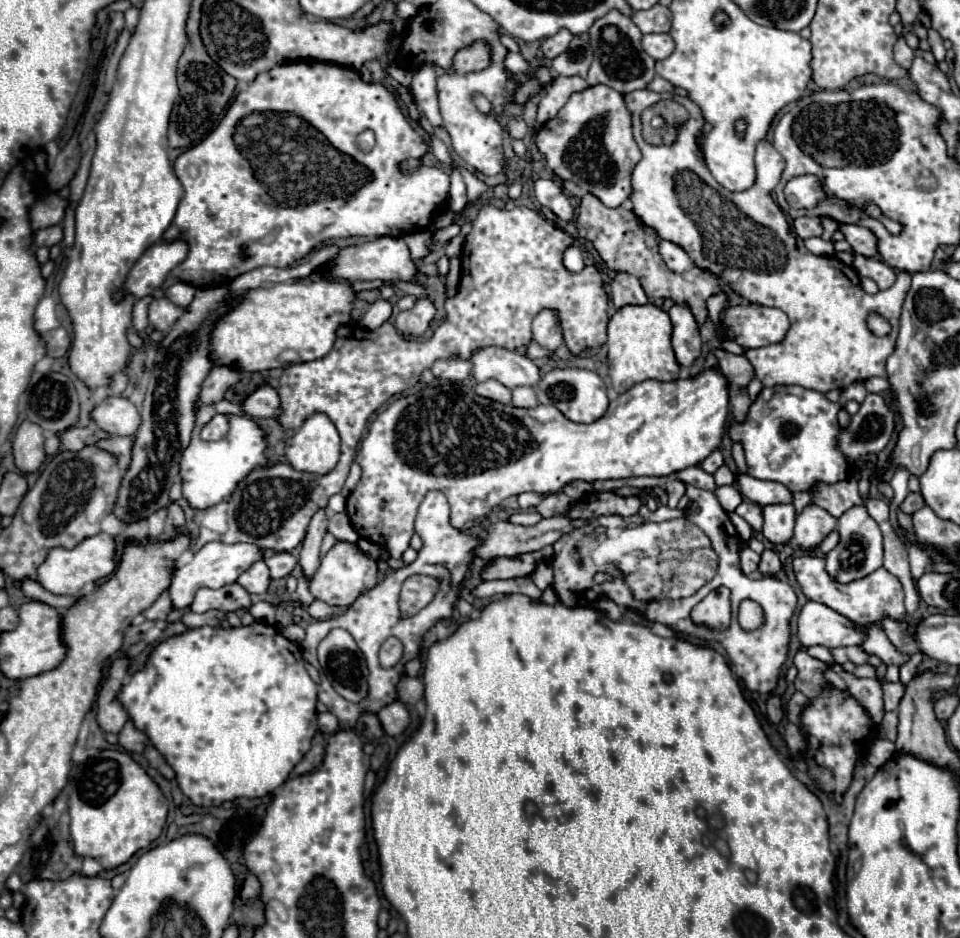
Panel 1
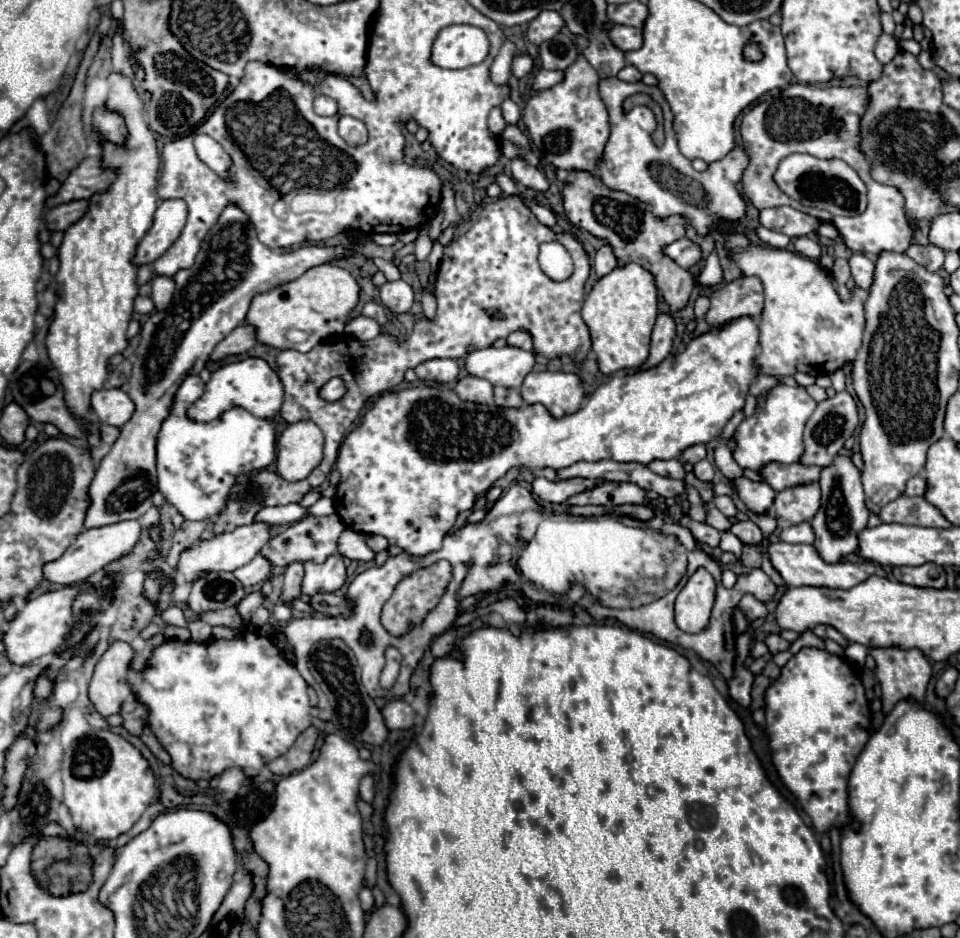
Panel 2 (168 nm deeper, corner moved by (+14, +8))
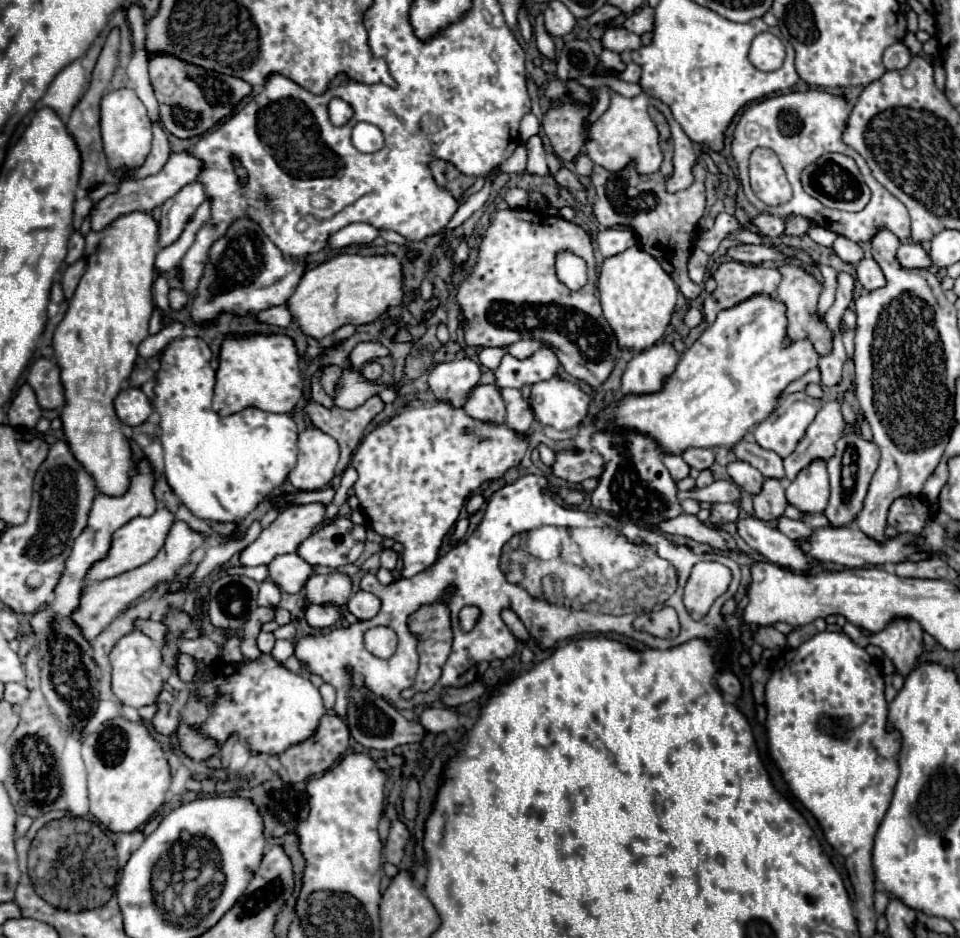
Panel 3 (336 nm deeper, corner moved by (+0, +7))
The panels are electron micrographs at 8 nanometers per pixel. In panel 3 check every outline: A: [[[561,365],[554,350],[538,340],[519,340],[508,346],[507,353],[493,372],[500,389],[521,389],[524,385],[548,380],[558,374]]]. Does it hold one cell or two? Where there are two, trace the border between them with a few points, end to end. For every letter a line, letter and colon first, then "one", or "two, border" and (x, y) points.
A: two, border (542, 344), (534, 353), (525, 358), (515, 357), (507, 353)

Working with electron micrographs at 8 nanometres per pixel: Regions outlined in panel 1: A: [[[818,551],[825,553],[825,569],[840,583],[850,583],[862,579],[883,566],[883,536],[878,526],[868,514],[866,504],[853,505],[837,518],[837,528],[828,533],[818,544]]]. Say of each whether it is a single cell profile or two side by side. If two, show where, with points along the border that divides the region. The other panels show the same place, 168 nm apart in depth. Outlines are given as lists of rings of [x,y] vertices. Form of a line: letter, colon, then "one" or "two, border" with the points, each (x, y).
A: two, border (836, 529), (837, 543), (826, 554)

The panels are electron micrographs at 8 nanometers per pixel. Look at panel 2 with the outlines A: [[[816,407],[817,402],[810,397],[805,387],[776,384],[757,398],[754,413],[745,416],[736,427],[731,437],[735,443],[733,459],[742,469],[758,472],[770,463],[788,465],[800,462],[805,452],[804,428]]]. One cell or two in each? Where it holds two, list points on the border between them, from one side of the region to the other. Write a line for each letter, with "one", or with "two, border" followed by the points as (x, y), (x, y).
A: one

